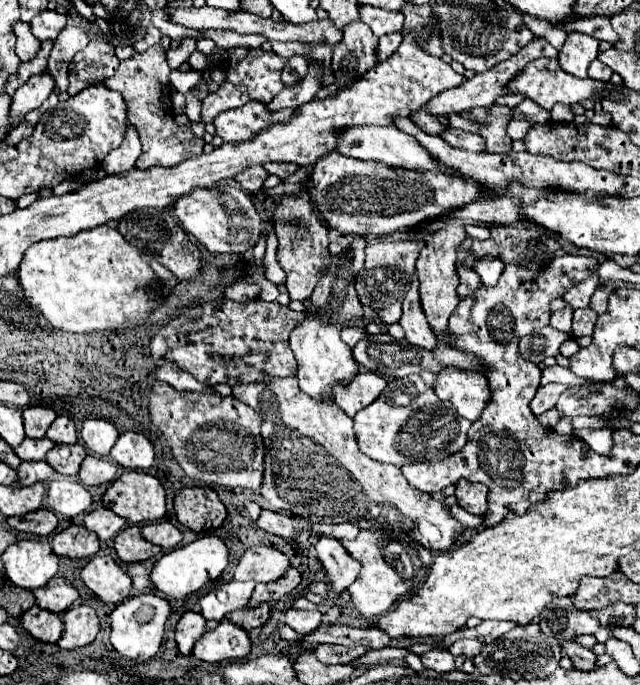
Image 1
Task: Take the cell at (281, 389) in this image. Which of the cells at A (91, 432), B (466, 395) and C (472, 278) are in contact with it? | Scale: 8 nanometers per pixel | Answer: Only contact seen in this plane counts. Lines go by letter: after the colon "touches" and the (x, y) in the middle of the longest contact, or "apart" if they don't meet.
A: apart
B: apart
C: apart

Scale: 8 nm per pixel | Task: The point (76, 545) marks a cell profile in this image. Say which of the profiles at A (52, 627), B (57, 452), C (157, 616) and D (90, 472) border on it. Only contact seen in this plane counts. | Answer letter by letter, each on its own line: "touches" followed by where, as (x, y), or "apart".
A: apart
B: apart
C: apart
D: apart

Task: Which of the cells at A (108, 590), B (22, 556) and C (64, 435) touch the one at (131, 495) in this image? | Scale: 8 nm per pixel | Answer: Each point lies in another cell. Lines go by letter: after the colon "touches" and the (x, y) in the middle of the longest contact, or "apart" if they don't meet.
A: apart
B: apart
C: apart

